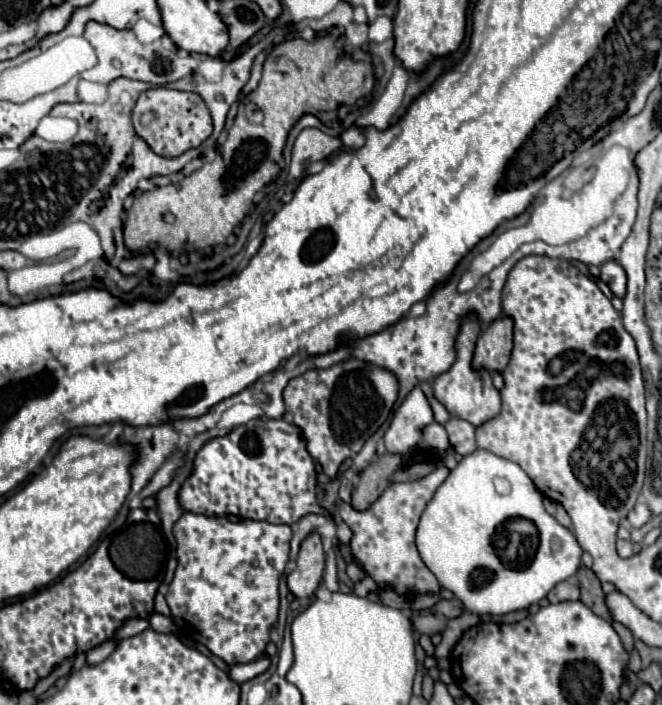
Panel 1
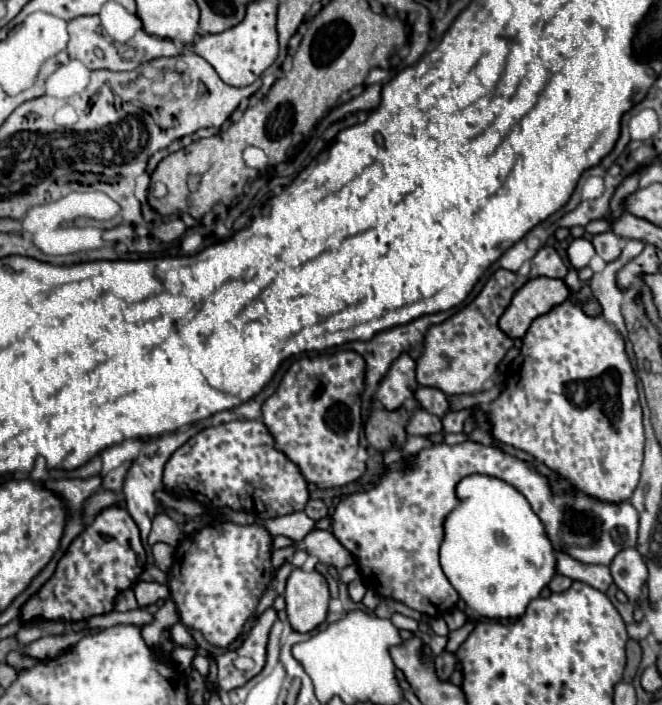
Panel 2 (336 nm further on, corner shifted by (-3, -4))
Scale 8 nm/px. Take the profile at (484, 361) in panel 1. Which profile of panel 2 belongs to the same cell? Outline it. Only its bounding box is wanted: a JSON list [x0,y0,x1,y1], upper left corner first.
[499,278,569,340]

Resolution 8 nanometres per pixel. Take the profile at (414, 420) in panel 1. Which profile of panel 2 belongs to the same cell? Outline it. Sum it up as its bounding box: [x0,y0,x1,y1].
[377,354,415,410]

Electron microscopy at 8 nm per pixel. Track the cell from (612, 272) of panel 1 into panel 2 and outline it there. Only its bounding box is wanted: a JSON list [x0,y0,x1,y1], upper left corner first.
[593,234,621,262]

